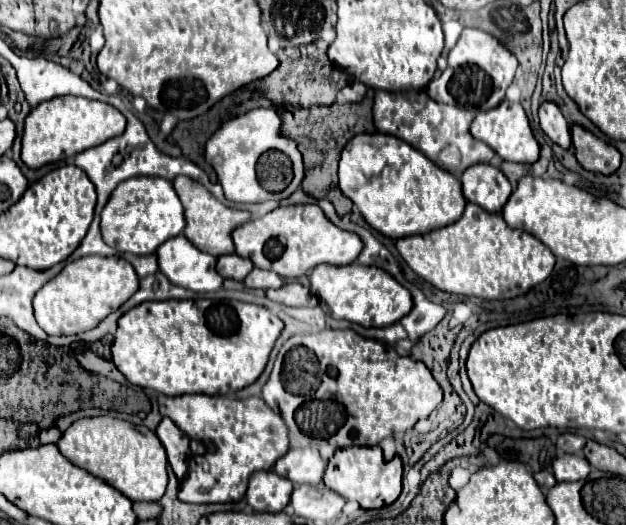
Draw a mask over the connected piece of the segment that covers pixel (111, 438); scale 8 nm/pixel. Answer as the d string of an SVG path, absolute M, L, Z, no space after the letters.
M95 416L73 422L57 442L61 454L75 466L105 480L131 502L155 502L167 488L167 454L153 430L133 426L111 416Z

